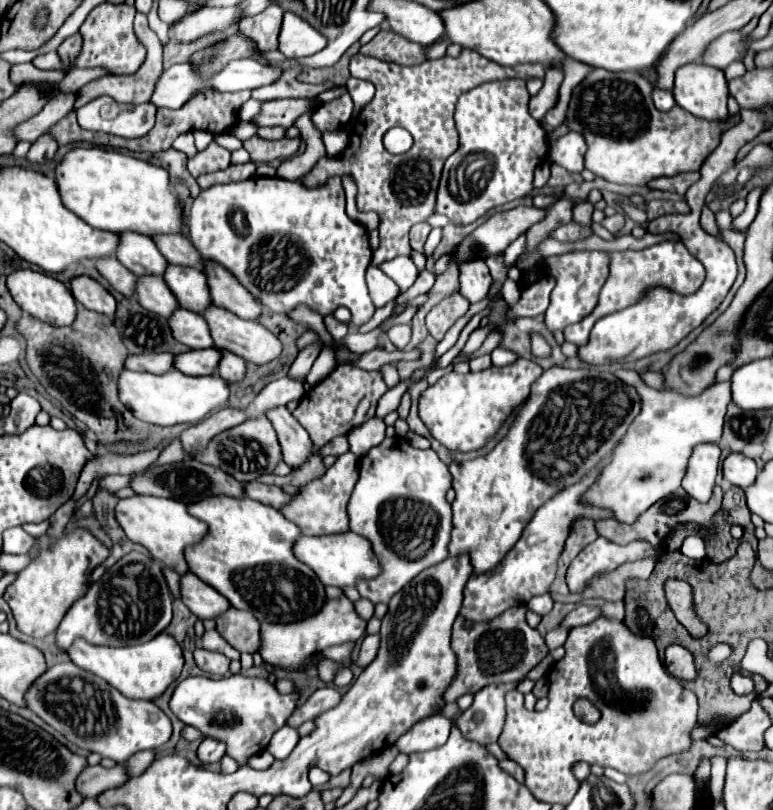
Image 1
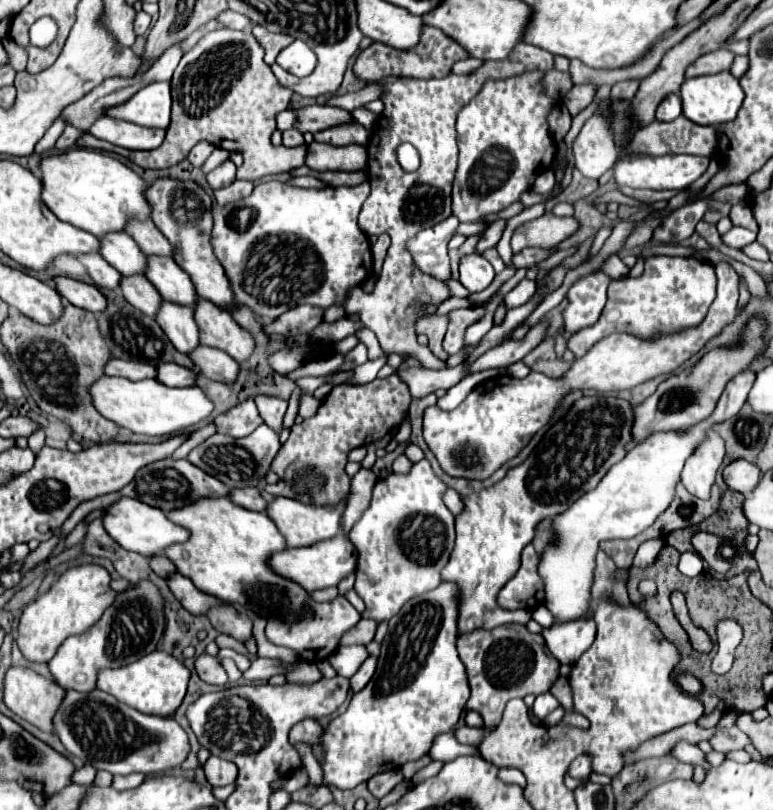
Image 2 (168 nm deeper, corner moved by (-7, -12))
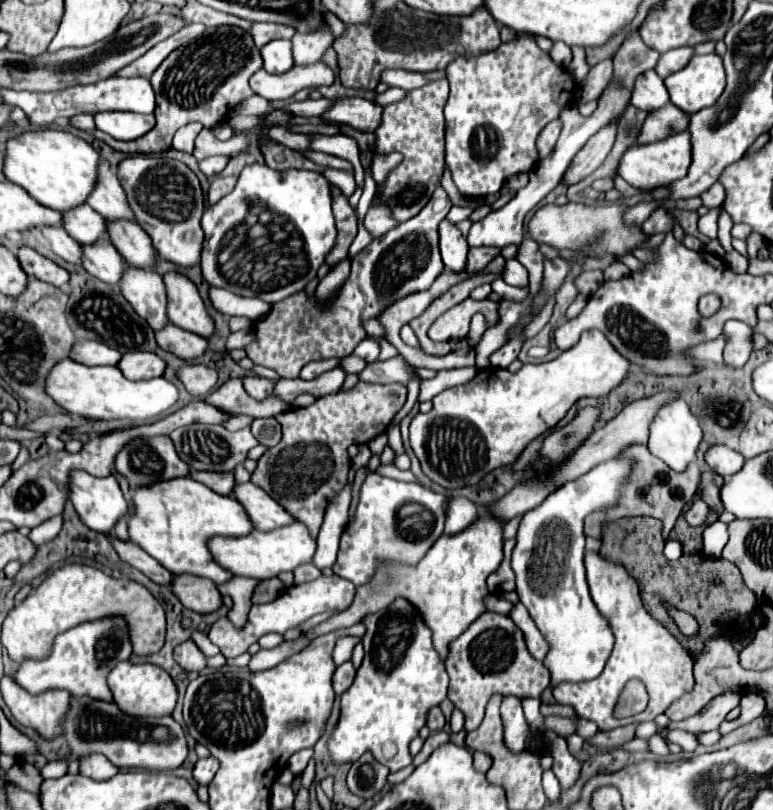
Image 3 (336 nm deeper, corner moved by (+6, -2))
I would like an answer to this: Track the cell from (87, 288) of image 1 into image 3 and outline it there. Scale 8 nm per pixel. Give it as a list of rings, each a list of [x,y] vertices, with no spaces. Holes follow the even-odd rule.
[[[22,247],[18,251],[18,261],[20,261],[20,267],[28,273],[28,277],[36,277],[36,279],[42,279],[44,283],[50,283],[54,287],[64,287],[68,285],[68,271],[58,267],[54,261],[38,255],[36,251],[28,249],[28,247]]]

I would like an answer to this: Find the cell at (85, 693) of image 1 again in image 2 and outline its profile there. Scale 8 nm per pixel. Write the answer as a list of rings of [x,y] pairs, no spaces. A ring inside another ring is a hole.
[[[99,689],[93,693],[67,691],[55,715],[55,733],[69,753],[111,775],[163,773],[179,767],[191,753],[187,733],[175,719],[139,713]]]

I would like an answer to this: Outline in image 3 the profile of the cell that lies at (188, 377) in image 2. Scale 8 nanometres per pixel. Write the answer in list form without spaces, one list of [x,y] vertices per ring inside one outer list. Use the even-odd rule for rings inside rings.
[[[126,353],[118,363],[128,379],[154,379],[162,377],[166,363],[156,353]]]

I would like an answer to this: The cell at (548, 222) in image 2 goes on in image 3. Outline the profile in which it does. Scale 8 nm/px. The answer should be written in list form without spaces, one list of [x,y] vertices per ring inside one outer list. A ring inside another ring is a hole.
[[[566,203],[566,205],[542,205],[532,219],[528,221],[528,235],[538,241],[538,243],[548,243],[552,247],[558,249],[570,249],[570,251],[578,251],[582,245],[592,243],[594,237],[602,231],[604,237],[600,239],[602,243],[598,247],[592,247],[592,255],[602,255],[602,253],[612,253],[616,257],[626,255],[634,249],[636,243],[644,241],[646,235],[642,233],[640,227],[626,227],[622,223],[622,213],[624,213],[624,205],[582,205],[582,203]]]

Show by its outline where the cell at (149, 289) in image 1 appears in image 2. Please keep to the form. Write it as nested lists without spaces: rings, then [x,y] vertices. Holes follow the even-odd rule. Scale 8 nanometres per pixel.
[[[133,275],[133,277],[121,277],[119,289],[125,297],[125,301],[129,301],[131,305],[135,305],[135,309],[147,313],[149,317],[155,317],[159,305],[161,305],[161,297],[155,291],[155,287],[147,281],[145,275]]]

